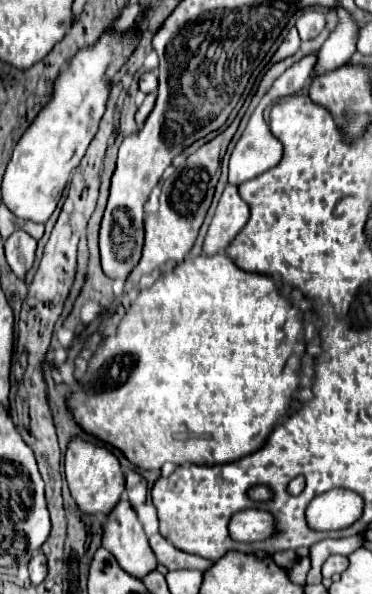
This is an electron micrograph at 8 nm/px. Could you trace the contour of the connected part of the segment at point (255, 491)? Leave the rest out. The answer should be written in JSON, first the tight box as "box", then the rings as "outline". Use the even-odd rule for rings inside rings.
{"box":[248,485,273,502],"outline":[[[256,485],[249,489],[248,496],[254,501],[266,502],[272,498],[273,492],[267,486]]]}

